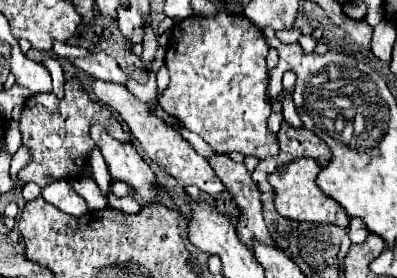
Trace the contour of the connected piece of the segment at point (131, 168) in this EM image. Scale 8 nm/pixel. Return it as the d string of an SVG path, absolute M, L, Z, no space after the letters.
M91 125L91 137L101 149L111 177L129 183L145 203L155 201L155 173L137 153L133 143L117 141L101 125Z

